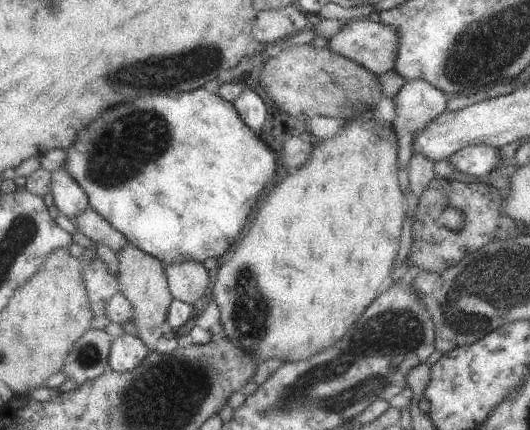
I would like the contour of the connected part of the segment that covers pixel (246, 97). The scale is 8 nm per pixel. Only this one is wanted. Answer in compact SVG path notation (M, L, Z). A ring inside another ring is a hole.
M245 88L240 97L232 101L232 105L242 121L255 133L256 137L260 137L262 126L266 121L266 113L268 113L260 95L250 88Z

